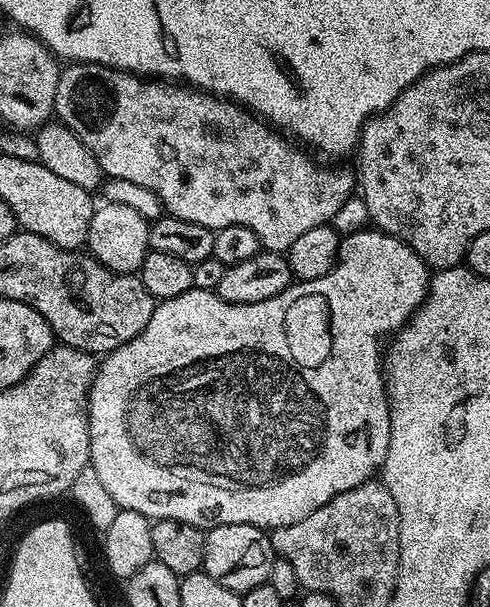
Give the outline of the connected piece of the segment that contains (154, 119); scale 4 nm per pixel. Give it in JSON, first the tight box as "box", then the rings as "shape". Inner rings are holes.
{"box":[54,62,353,252],"shape":[[[92,62],[67,64],[62,67],[57,80],[54,117],[75,134],[77,140],[95,157],[97,164],[108,179],[129,180],[132,184],[139,184],[141,188],[147,188],[149,192],[158,196],[164,211],[170,217],[180,218],[182,221],[192,222],[195,225],[203,225],[211,231],[230,226],[249,228],[249,232],[257,236],[260,247],[267,252],[286,252],[299,236],[304,235],[311,228],[328,225],[332,221],[330,218],[346,204],[347,197],[351,194],[351,186],[353,190],[352,175],[350,178],[343,170],[326,170],[325,167],[318,166],[310,158],[312,155],[306,149],[300,148],[290,137],[284,136],[276,127],[255,117],[251,111],[243,109],[236,102],[228,102],[222,98],[216,98],[213,94],[188,88],[183,84],[172,84],[167,80],[148,80],[137,74],[129,74],[126,70],[111,70],[107,66],[97,66]]]}

